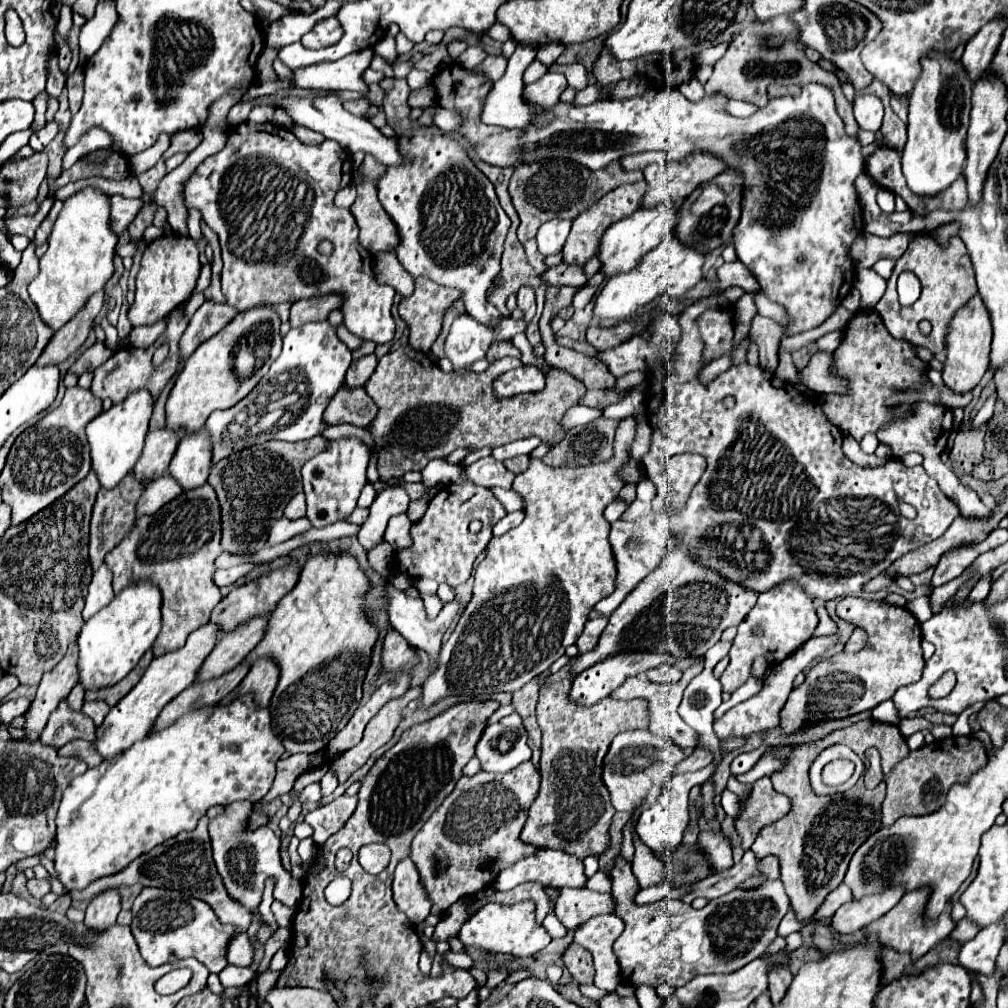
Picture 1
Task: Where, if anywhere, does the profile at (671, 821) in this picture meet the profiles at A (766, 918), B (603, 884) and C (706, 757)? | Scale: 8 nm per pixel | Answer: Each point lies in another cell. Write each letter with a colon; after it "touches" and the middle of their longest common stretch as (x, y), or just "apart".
A: touches (643, 841)
B: apart
C: touches (694, 771)

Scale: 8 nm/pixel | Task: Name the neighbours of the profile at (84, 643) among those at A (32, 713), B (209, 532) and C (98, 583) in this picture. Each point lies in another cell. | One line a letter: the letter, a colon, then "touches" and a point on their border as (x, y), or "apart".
A: touches (76, 662)
B: touches (160, 605)
C: touches (101, 610)

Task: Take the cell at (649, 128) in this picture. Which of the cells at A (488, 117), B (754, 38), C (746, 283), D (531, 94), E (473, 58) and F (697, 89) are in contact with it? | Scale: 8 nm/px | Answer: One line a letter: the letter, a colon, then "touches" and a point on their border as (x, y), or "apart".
A: touches (501, 126)
B: touches (834, 104)
C: touches (750, 272)
D: touches (543, 105)
E: touches (464, 66)
F: touches (687, 96)

